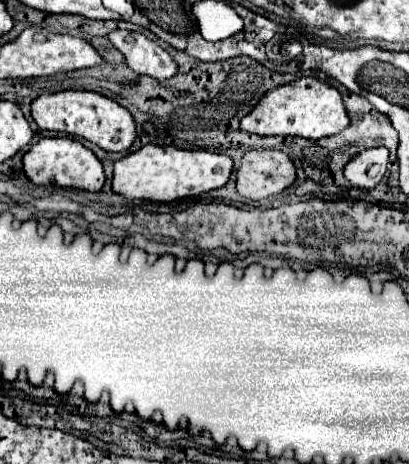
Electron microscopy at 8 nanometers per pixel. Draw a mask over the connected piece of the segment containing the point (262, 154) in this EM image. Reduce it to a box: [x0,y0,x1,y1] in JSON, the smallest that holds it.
[237,151,295,201]

